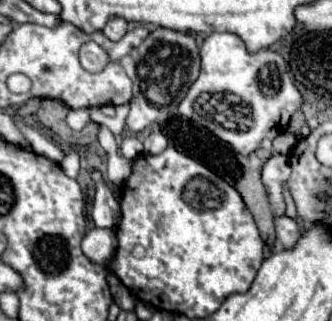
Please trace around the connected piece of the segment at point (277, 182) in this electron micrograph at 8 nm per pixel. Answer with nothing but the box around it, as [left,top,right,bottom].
[263,154,291,214]

